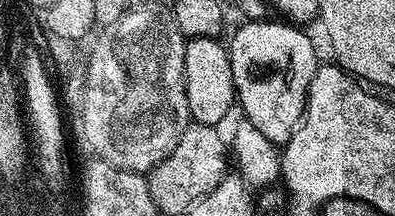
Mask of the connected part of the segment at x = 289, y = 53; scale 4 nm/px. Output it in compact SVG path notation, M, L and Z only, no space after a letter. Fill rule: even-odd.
M284 21L269 22L242 22L240 24L242 27L234 33L233 40L228 40L227 46L231 73L237 90L236 102L245 110L244 118L251 125L255 125L255 129L259 129L259 133L263 133L267 141L284 145L297 132L297 127L305 118L305 102L309 100L309 86L317 72L319 60L312 41L301 32L304 30L300 26Z

